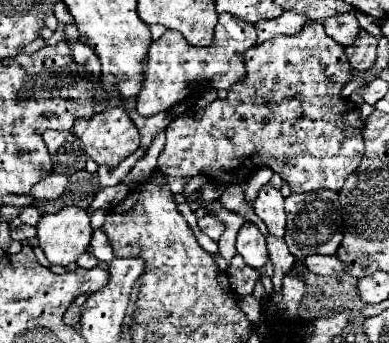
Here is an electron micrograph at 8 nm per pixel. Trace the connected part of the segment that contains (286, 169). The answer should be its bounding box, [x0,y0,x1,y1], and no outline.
[157,20,365,192]

